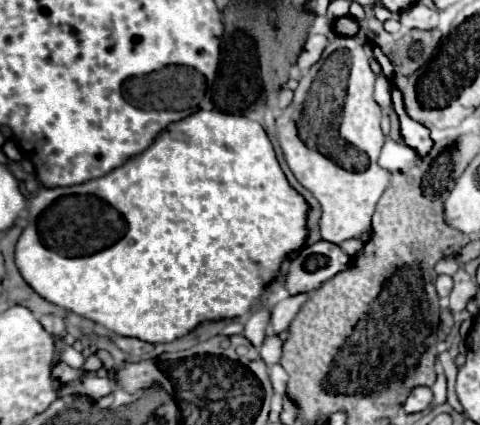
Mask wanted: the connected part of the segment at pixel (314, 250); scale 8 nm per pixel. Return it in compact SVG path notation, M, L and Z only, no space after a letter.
M319 241L315 245L307 245L295 255L295 259L291 259L285 275L285 287L291 295L297 291L313 291L323 281L337 275L337 271L349 267L349 263L351 257L345 255L335 243Z

